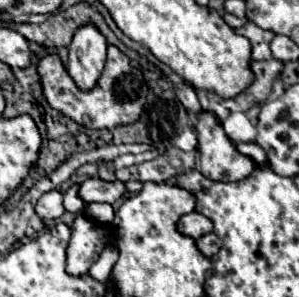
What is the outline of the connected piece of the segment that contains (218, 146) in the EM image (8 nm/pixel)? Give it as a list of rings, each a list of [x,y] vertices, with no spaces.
[[[202,111],[198,115],[196,131],[200,143],[200,173],[204,177],[212,181],[240,181],[254,171],[254,163],[236,151],[212,113]]]

